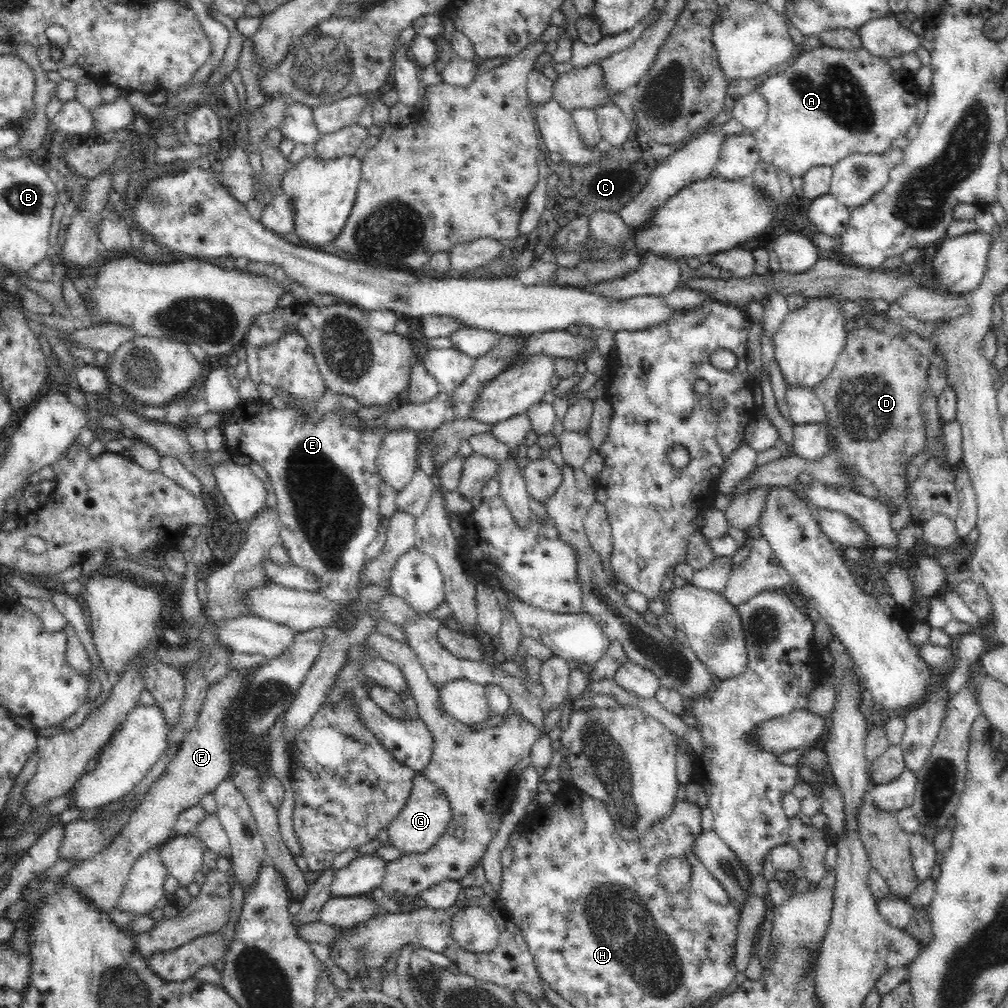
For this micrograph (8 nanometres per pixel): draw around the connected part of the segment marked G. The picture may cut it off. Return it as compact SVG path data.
M416 773L406 806L392 824L387 826L389 841L406 855L427 851L444 834L451 820L452 807L447 794L423 774Z

